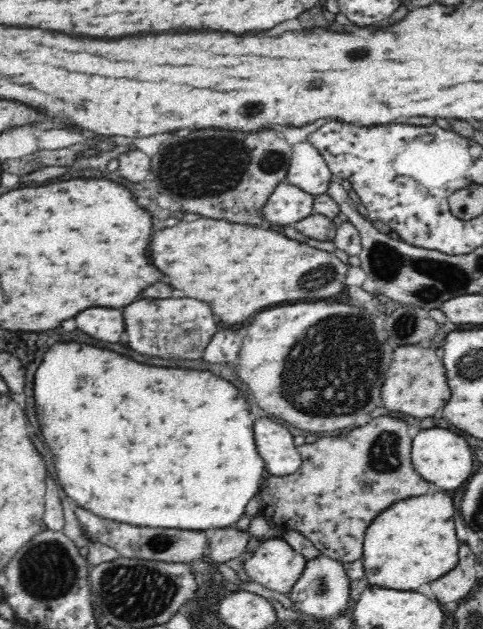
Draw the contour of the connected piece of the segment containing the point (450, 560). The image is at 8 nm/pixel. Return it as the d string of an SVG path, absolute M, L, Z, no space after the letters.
M437 490L391 504L391 508L387 508L371 522L371 528L367 528L364 536L362 562L367 584L401 591L417 591L421 584L432 583L452 571L459 562L458 550L461 543L455 531L454 516L453 500Z

